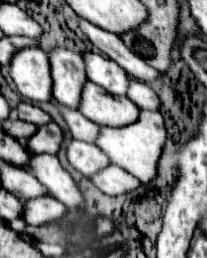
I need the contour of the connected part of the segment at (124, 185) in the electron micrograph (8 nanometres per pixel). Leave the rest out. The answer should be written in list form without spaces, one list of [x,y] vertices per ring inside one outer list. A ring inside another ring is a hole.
[[[109,165],[109,169],[103,169],[101,173],[97,173],[97,177],[91,177],[91,181],[107,195],[125,195],[143,187],[137,177],[117,165]]]

